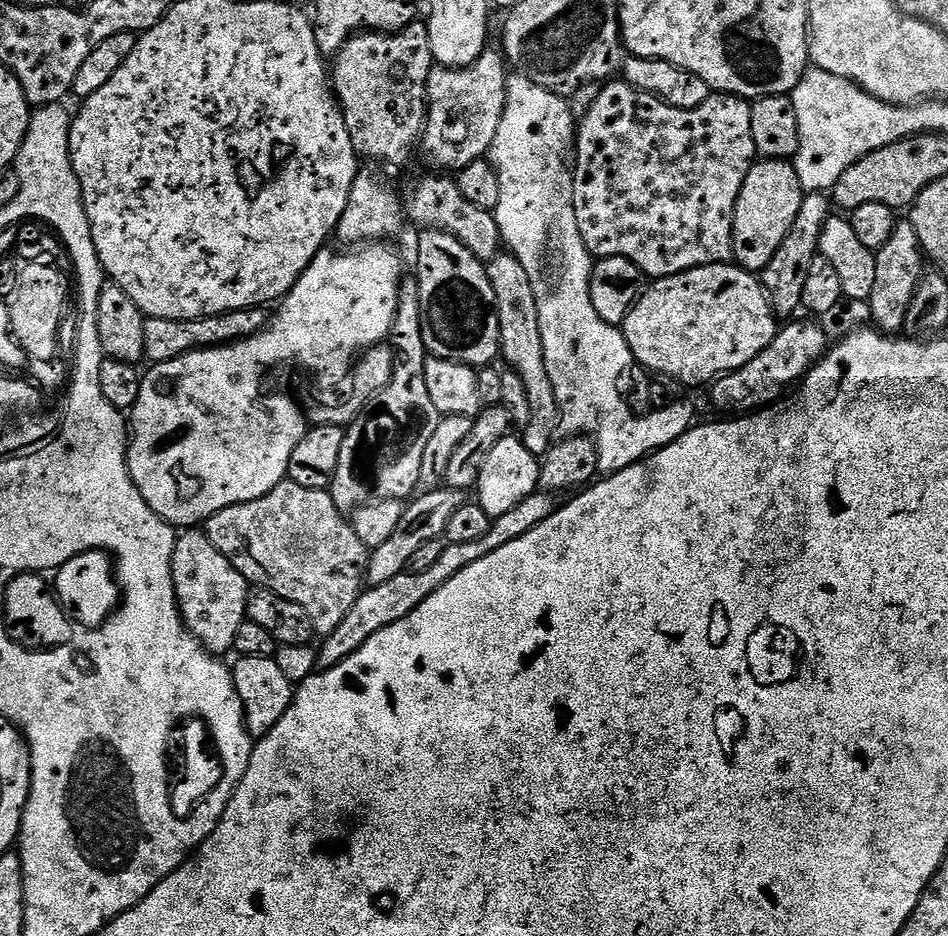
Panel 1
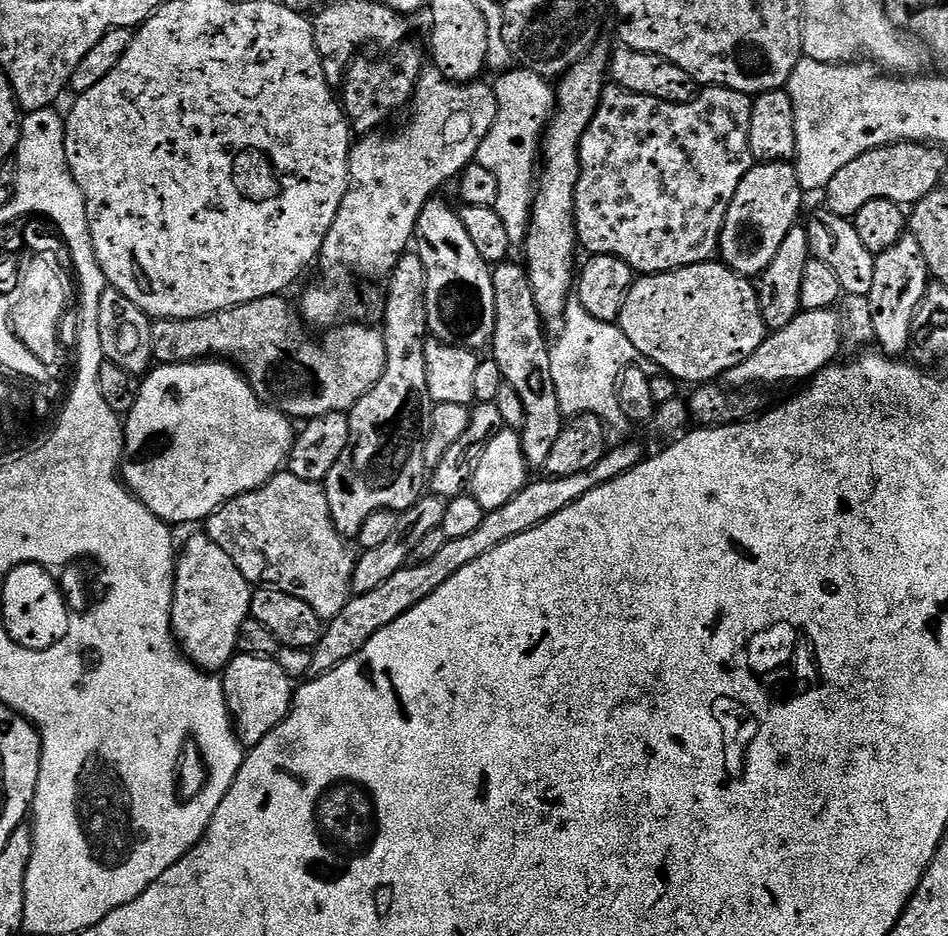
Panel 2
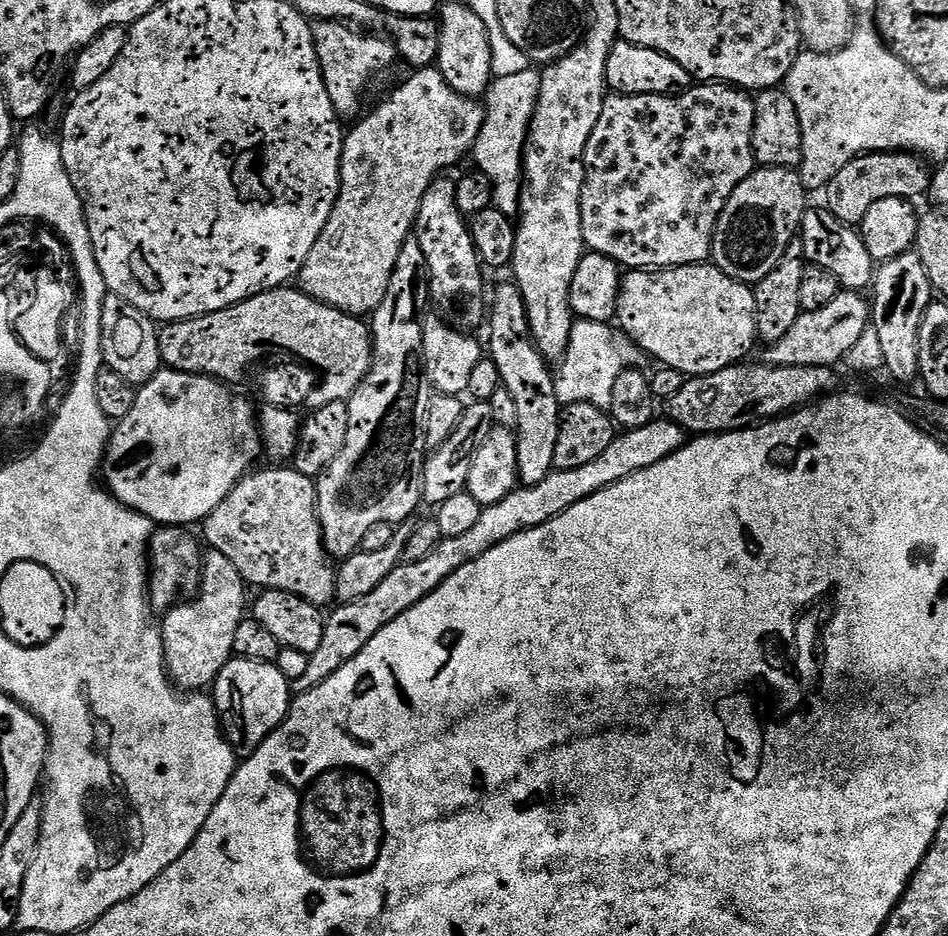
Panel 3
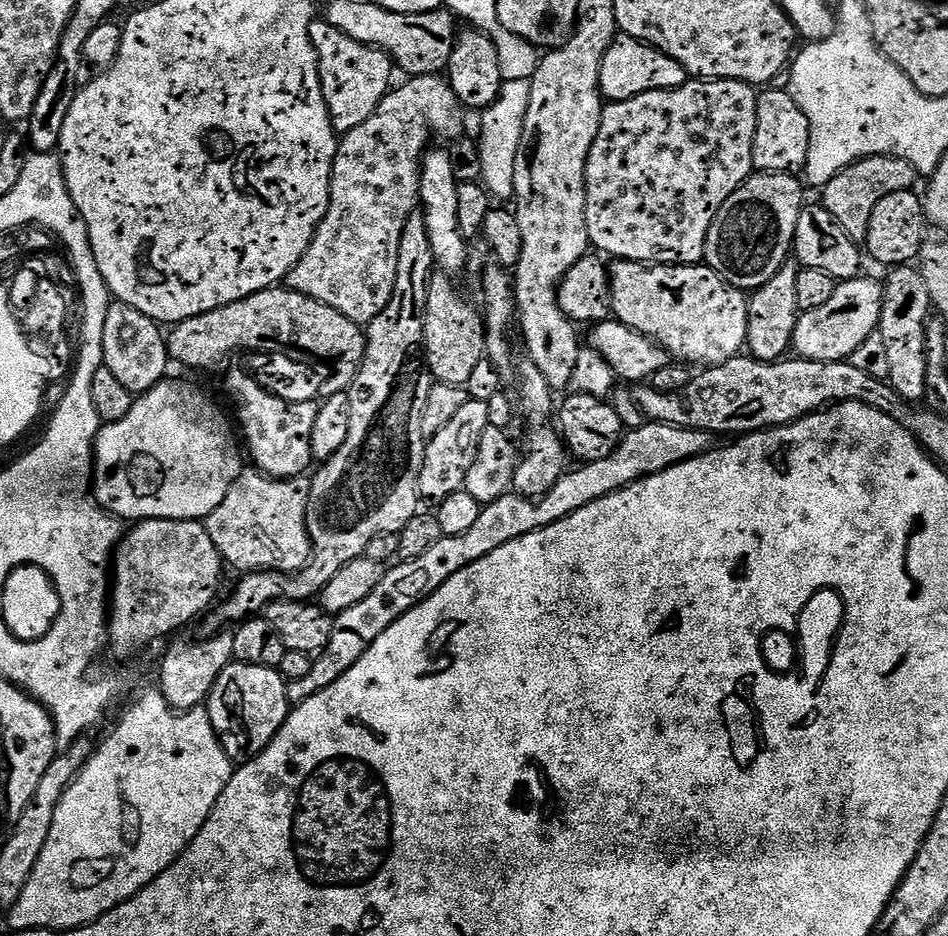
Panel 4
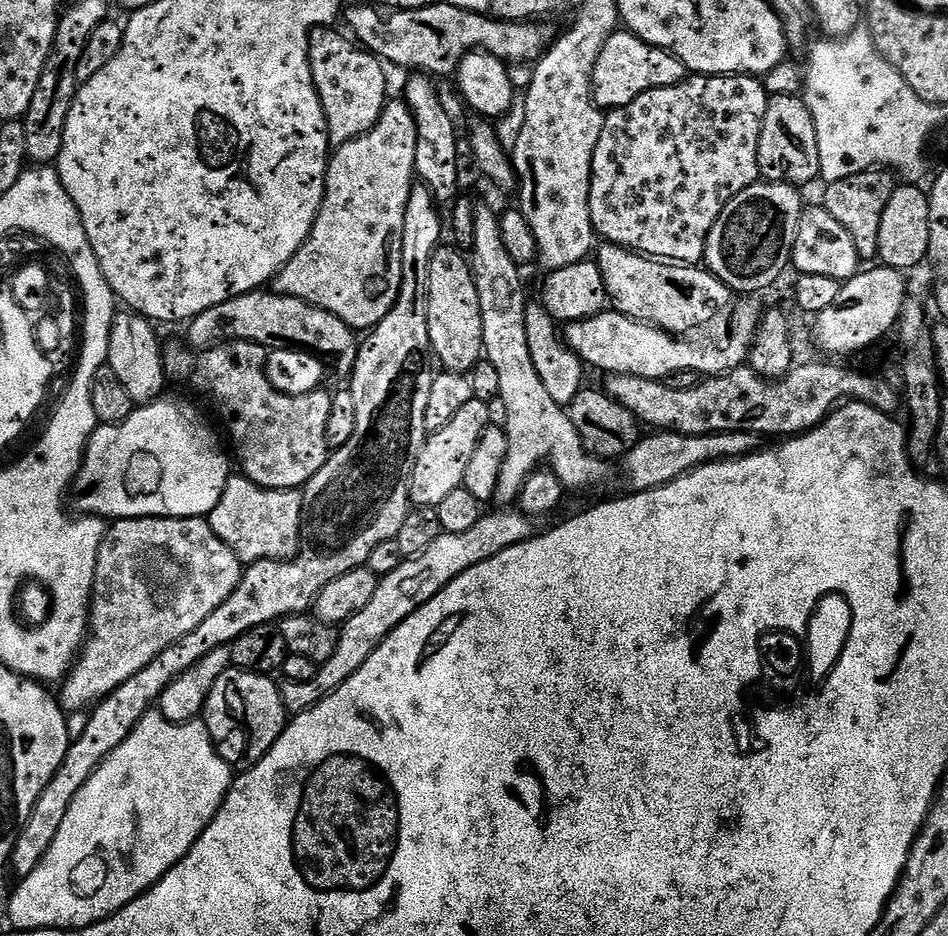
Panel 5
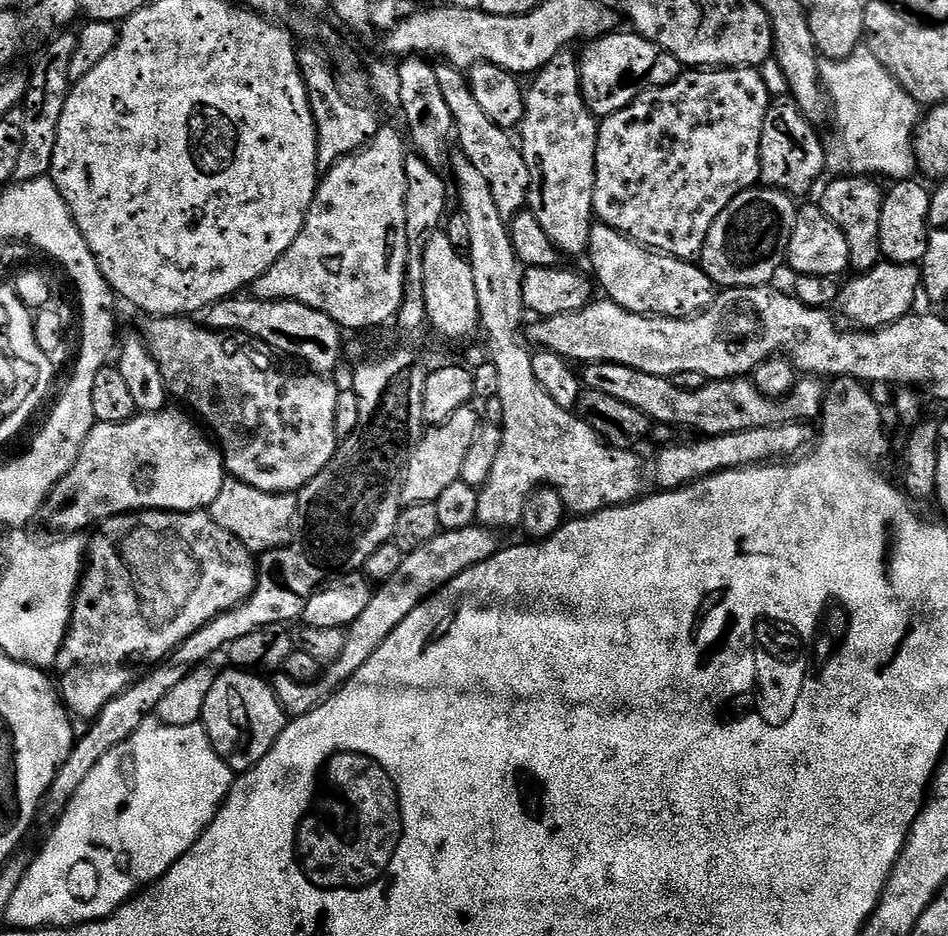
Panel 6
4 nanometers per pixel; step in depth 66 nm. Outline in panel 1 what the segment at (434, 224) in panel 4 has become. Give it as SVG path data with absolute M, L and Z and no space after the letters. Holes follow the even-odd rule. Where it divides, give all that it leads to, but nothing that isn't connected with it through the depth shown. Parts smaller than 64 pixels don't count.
M424 230L421 233L416 240L414 279L420 287L424 349L429 356L483 370L500 356L498 310L485 261L477 253L466 250L448 232Z

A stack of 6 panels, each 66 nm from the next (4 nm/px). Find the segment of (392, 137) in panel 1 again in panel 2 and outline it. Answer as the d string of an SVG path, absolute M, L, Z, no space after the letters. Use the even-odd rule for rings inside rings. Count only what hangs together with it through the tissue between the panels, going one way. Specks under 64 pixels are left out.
M412 43L399 44L397 48L383 54L372 54L376 56L361 55L352 61L342 85L342 107L353 133L375 133L379 129L376 127L383 120L409 107L412 95L416 92L416 84L420 81L420 73L426 67L425 49L423 52L418 45Z

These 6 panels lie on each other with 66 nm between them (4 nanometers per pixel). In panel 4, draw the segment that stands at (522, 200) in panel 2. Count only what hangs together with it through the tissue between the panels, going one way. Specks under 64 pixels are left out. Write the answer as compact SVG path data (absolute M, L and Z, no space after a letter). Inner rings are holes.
M505 80L500 94L489 108L483 109L480 120L480 176L485 188L497 201L508 202L514 197L514 162L522 142L522 126L526 122L526 106L530 106L531 80Z

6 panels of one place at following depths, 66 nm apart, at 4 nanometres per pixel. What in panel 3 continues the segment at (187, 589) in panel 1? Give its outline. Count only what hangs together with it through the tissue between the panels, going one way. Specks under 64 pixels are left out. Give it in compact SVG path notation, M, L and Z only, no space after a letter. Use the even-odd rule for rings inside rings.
M208 550L203 553L199 588L200 593L193 600L177 602L163 613L162 623L159 625L164 639L164 666L173 685L188 694L211 689L220 671L234 658L234 633L246 619L246 609L250 604L250 595L247 592L249 589L242 574L238 574L238 566L234 566L234 562L230 562L230 558L226 558L226 554L221 552Z

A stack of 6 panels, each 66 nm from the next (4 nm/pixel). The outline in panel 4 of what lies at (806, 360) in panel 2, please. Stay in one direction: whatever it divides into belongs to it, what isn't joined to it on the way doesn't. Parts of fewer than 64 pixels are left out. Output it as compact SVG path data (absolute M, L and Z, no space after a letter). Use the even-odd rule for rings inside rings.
M861 274L855 280L841 280L836 285L830 302L818 306L818 310L801 312L794 330L792 348L797 357L818 362L848 360L880 326L885 285Z

